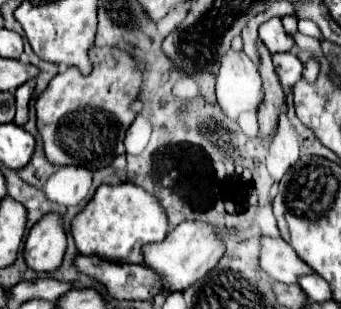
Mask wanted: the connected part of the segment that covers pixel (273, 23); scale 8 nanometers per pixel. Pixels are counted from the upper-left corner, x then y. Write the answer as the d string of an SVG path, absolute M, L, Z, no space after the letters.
M278 16L270 18L268 22L264 22L260 26L260 40L264 42L264 46L276 54L276 52L290 52L292 46L294 46L294 40L292 36L284 30L282 22Z

